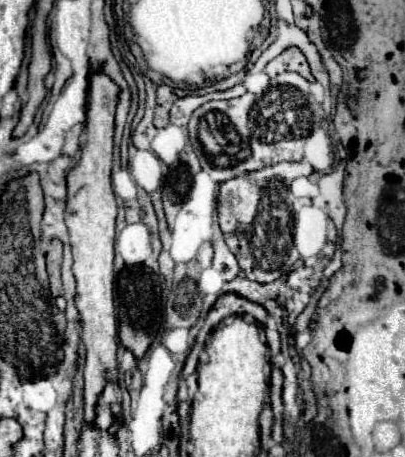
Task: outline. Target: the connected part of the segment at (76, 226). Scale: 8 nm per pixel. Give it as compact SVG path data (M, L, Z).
M103 72L89 80L89 112L85 122L87 148L81 152L77 166L67 176L67 210L65 222L73 248L73 274L77 280L75 304L81 314L81 340L87 348L84 365L84 420L95 420L95 404L107 382L117 382L117 318L113 304L113 238L117 204L111 188L111 154L113 154L113 122L119 88Z

